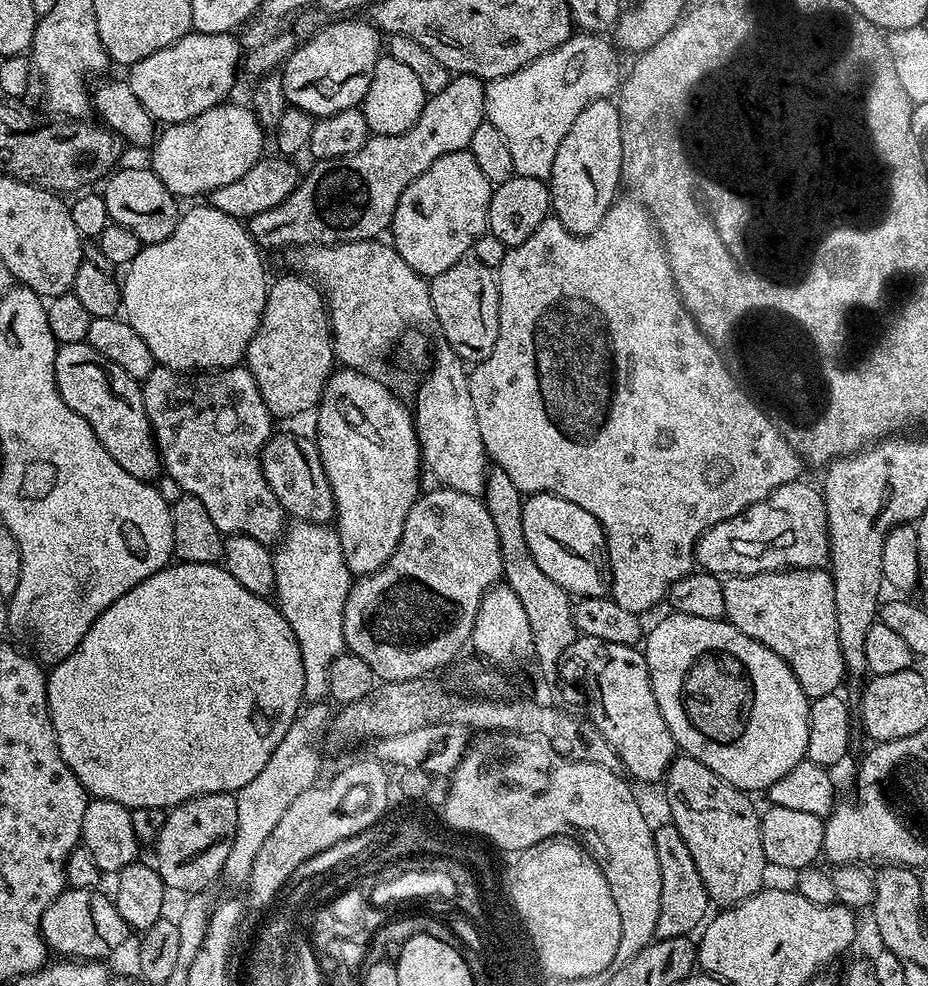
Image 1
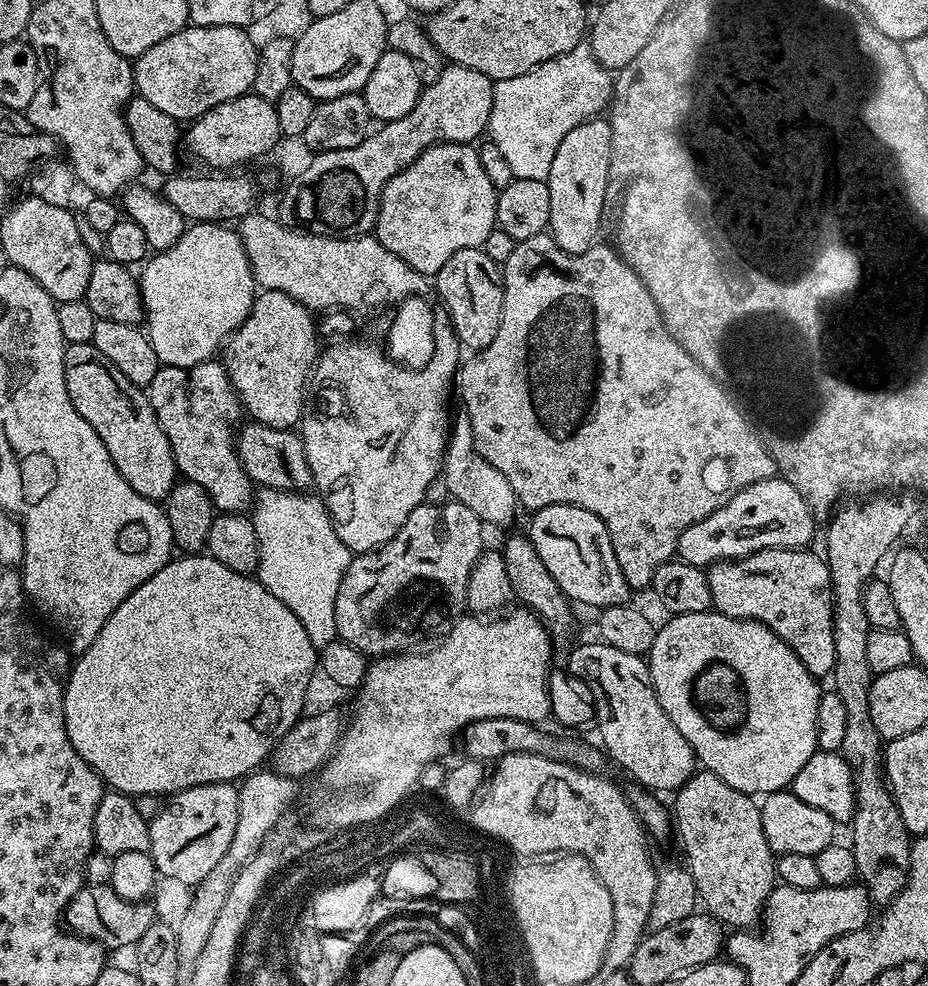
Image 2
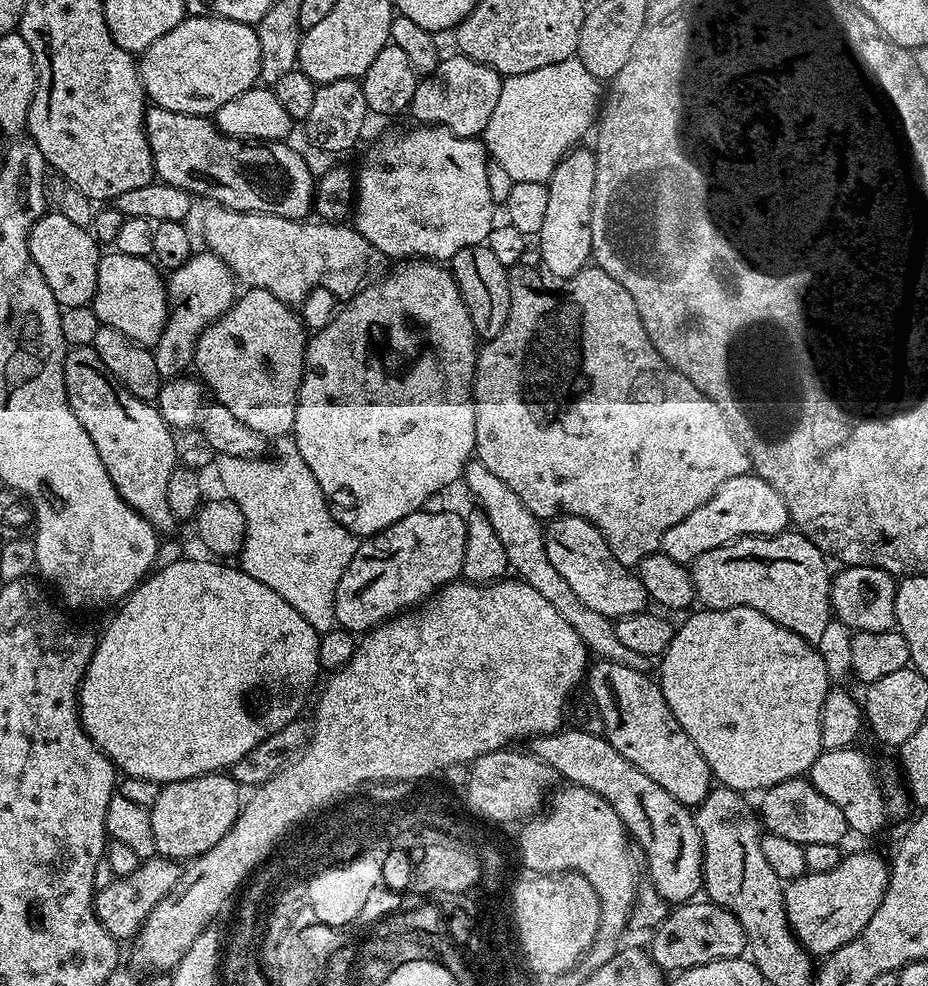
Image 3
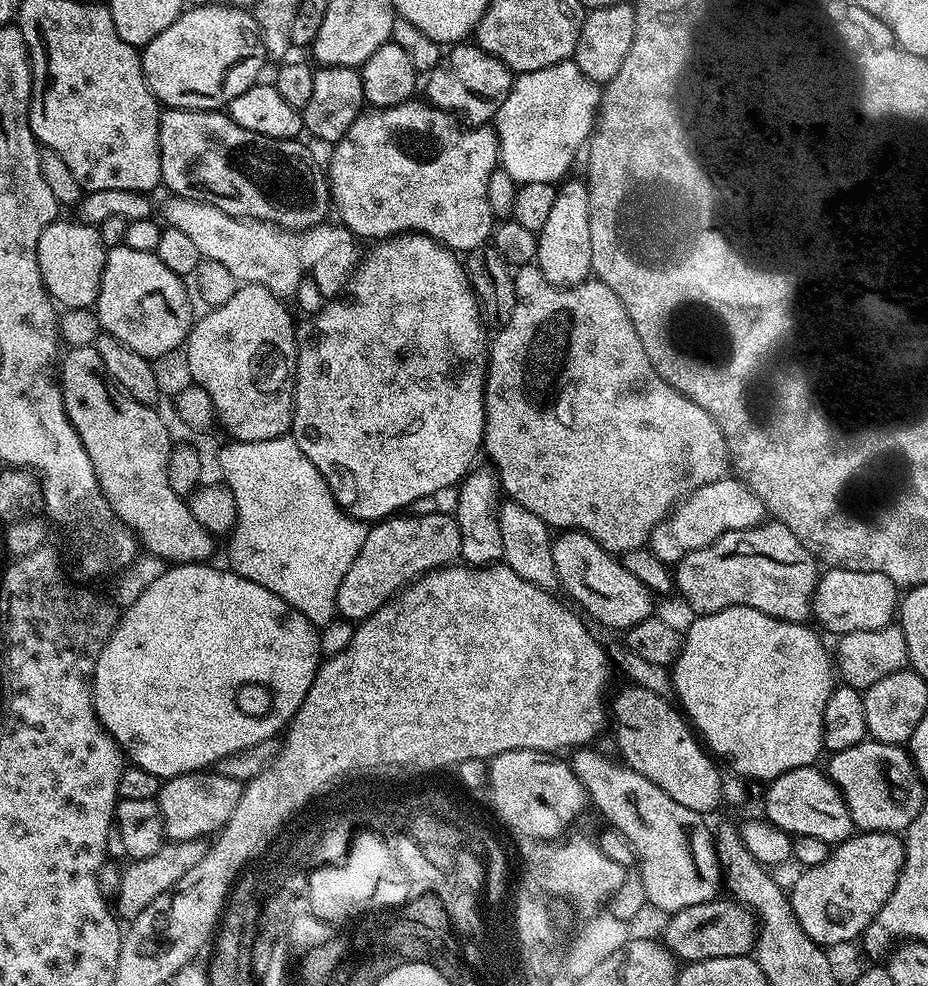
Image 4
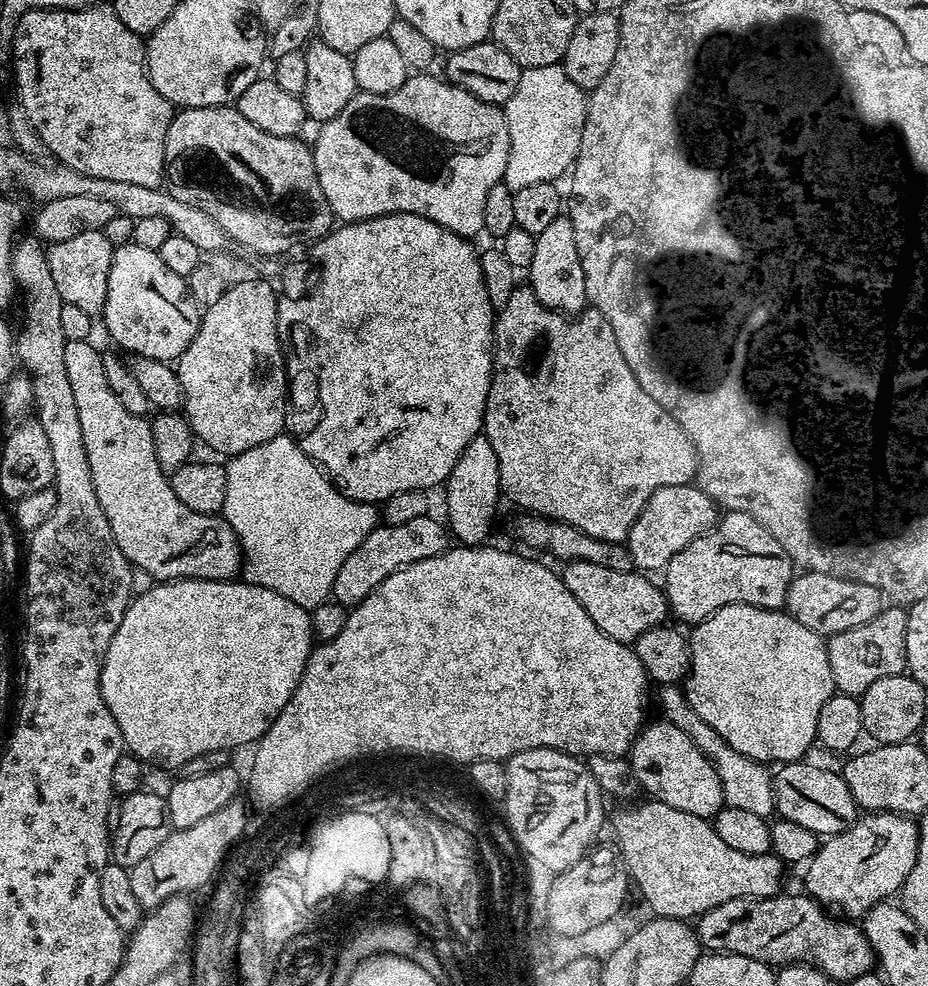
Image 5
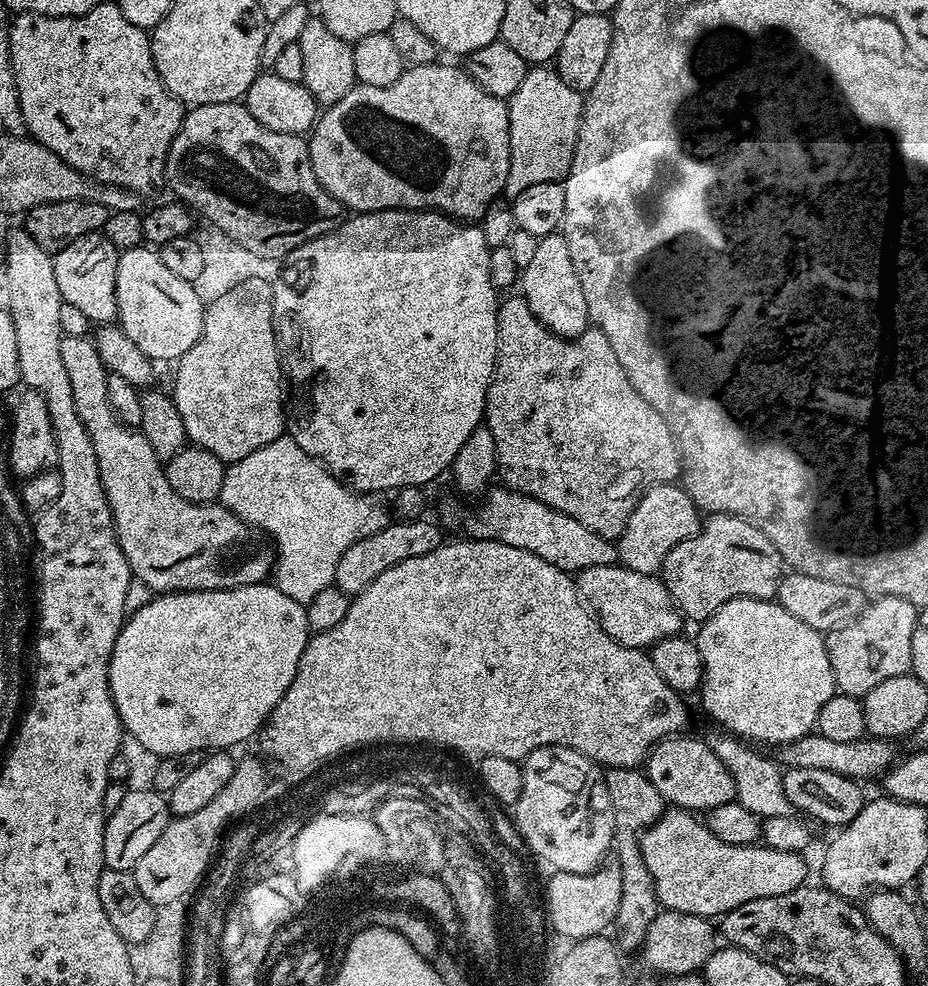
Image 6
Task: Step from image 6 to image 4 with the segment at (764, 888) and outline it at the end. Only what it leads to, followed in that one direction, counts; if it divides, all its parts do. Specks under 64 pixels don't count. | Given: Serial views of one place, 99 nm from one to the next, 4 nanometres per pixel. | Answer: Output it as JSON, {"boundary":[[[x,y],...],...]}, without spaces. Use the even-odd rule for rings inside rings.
{"boundary":[[[584,746],[579,750],[573,751],[570,756],[570,763],[574,774],[582,782],[587,799],[601,812],[602,815],[608,819],[607,823],[613,828],[617,828],[630,842],[632,847],[632,855],[634,857],[635,867],[640,874],[640,881],[644,887],[644,898],[649,905],[653,904],[658,911],[664,912],[663,914],[671,914],[678,910],[686,910],[686,906],[698,906],[698,902],[706,902],[707,900],[717,899],[719,888],[722,888],[722,867],[719,857],[716,856],[716,841],[714,839],[713,829],[708,829],[708,824],[703,815],[694,810],[690,810],[686,806],[682,806],[679,802],[674,802],[674,798],[670,798],[670,794],[666,794],[666,790],[658,790],[658,786],[654,786],[654,782],[650,782],[650,778],[642,778],[642,774],[638,774],[633,768],[621,766],[619,763],[611,760],[605,760],[604,757],[599,756],[591,747]]]}

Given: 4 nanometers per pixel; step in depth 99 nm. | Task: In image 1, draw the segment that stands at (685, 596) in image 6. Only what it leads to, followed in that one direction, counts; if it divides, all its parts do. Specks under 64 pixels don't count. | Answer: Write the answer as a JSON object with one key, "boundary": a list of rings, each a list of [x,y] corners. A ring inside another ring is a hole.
{"boundary":[[[794,568],[753,576],[729,576],[724,580],[724,597],[728,623],[785,660],[807,696],[825,696],[839,689],[846,669],[842,646],[838,646],[831,571]]]}

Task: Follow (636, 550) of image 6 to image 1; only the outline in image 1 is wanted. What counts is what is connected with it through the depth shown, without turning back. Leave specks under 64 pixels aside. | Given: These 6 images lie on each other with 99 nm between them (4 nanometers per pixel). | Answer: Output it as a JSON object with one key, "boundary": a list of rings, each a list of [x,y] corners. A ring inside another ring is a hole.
{"boundary":[[[803,479],[778,486],[762,502],[754,502],[734,518],[726,518],[707,528],[696,543],[695,563],[703,571],[729,576],[753,576],[759,572],[778,572],[794,568],[824,568],[828,564],[828,523],[826,506],[819,487],[811,488]]]}

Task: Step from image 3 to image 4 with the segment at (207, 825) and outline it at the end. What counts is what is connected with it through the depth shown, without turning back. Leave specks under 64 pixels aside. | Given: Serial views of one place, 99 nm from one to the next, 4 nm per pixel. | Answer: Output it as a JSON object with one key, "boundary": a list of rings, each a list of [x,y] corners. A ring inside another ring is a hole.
{"boundary":[[[215,770],[187,772],[167,777],[160,785],[158,803],[164,819],[164,835],[169,841],[198,840],[219,833],[228,823],[238,798],[244,793],[244,784],[234,778],[222,778]]]}

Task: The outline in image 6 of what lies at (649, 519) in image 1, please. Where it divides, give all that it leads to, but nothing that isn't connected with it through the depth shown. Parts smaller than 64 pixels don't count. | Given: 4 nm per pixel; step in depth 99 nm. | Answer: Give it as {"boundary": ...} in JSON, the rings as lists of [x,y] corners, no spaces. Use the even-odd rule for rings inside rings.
{"boundary":[[[523,295],[508,296],[499,301],[496,310],[496,321],[498,322],[498,342],[496,343],[496,368],[492,371],[492,380],[488,384],[488,393],[486,394],[486,402],[484,403],[484,420],[486,426],[490,430],[490,434],[494,434],[494,446],[496,447],[496,463],[498,465],[498,476],[507,487],[512,488],[516,492],[521,492],[524,496],[532,496],[535,500],[541,500],[546,506],[550,506],[554,510],[558,510],[562,514],[566,514],[570,518],[574,518],[574,522],[582,522],[582,526],[586,526],[586,530],[594,530],[594,534],[602,534],[602,538],[616,542],[619,541],[620,535],[624,532],[624,527],[628,525],[630,514],[634,510],[634,506],[640,497],[644,495],[647,488],[652,488],[655,484],[671,484],[681,475],[682,461],[680,459],[680,450],[676,447],[676,437],[672,435],[672,428],[668,425],[665,413],[654,410],[654,406],[650,406],[650,402],[646,402],[646,398],[642,398],[642,394],[638,394],[638,390],[634,390],[634,386],[630,382],[630,378],[626,378],[626,370],[622,370],[622,362],[618,362],[618,358],[614,354],[614,349],[610,347],[610,342],[606,342],[606,334],[602,334],[600,329],[590,326],[580,336],[565,338],[556,336],[551,330],[541,322],[530,310],[530,306],[524,301]]]}

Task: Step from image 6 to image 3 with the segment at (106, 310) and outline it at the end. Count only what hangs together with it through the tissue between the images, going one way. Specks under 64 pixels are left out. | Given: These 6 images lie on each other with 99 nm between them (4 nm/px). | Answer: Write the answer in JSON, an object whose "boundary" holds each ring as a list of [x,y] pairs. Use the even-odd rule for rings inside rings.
{"boundary":[[[48,210],[30,230],[28,249],[30,258],[34,258],[38,270],[42,270],[42,278],[46,278],[46,286],[50,286],[61,309],[91,305],[98,286],[98,262],[102,248],[89,229],[70,222],[57,210]]]}

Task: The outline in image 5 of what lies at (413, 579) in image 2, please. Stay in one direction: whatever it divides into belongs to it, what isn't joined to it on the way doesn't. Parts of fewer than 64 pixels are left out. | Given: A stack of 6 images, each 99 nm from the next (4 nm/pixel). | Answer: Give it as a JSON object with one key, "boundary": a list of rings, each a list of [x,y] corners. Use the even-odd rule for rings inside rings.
{"boundary":[[[412,516],[401,524],[381,523],[362,538],[362,546],[358,546],[358,550],[342,562],[342,570],[338,570],[338,578],[334,578],[331,599],[345,606],[360,604],[379,584],[386,582],[390,574],[422,558],[437,556],[450,544],[449,529],[441,521],[440,524],[432,516]]]}

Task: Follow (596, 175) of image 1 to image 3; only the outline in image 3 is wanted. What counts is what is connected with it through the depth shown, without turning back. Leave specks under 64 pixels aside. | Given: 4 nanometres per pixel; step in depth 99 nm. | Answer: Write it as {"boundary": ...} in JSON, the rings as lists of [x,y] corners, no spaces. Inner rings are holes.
{"boundary":[[[577,146],[567,152],[558,162],[552,177],[546,182],[550,199],[538,243],[540,243],[540,256],[548,267],[547,275],[557,281],[578,274],[592,260],[592,207],[596,153],[591,147],[584,147]]]}

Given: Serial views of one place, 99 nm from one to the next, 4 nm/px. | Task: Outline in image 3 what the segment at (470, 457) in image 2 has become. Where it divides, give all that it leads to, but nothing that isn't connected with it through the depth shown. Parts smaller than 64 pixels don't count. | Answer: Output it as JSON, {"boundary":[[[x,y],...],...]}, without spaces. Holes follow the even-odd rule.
{"boundary":[[[473,459],[464,467],[462,484],[476,495],[476,500],[480,503],[477,504],[479,511],[484,512],[486,518],[490,518],[490,526],[494,526],[502,547],[506,549],[511,571],[525,584],[534,586],[534,590],[538,590],[538,594],[542,594],[542,598],[546,598],[546,602],[550,602],[550,606],[554,606],[554,610],[558,610],[558,614],[562,614],[562,618],[566,618],[566,622],[574,626],[574,634],[582,638],[593,657],[618,662],[618,666],[626,666],[635,672],[648,674],[653,671],[653,657],[643,656],[627,648],[618,639],[615,623],[607,616],[598,614],[598,610],[590,610],[590,606],[586,606],[586,602],[582,602],[576,597],[574,590],[570,590],[566,578],[562,578],[562,574],[554,570],[550,558],[546,558],[545,525],[537,516],[530,514],[526,506],[522,506],[522,498],[518,498],[518,494],[514,494],[514,490],[510,490],[510,486],[506,486],[502,478],[490,474],[490,470],[486,470],[486,466],[482,466],[480,460]]]}

